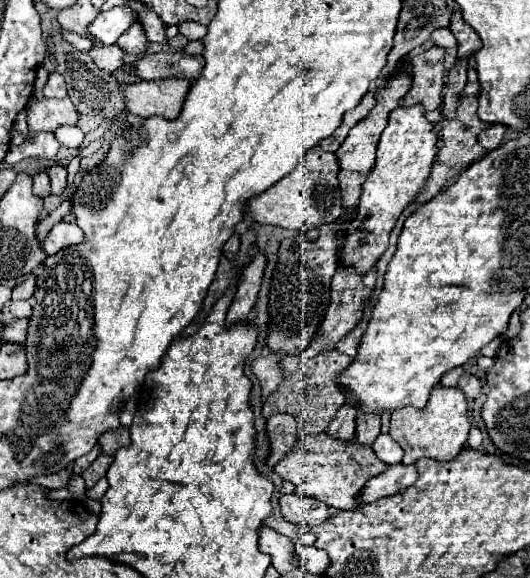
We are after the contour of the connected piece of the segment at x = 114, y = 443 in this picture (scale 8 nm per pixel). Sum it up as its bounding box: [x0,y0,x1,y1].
[99,427,129,455]

